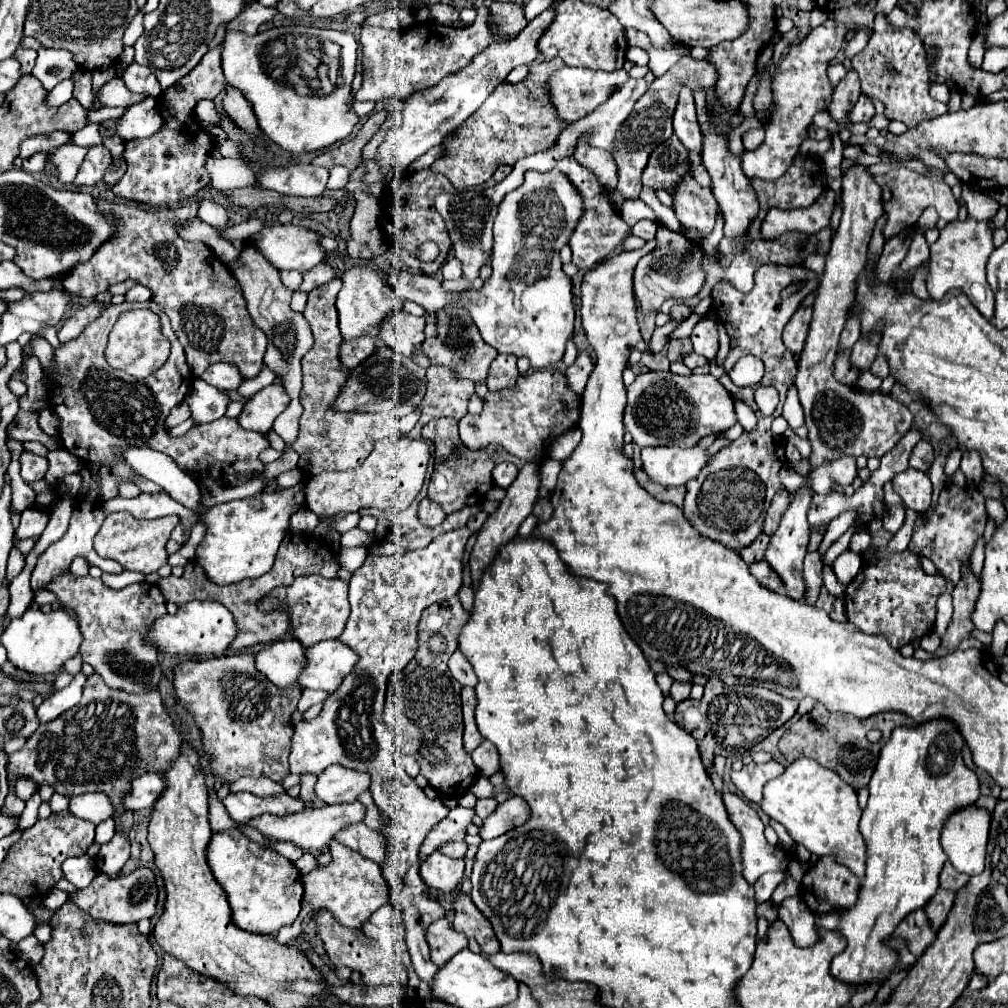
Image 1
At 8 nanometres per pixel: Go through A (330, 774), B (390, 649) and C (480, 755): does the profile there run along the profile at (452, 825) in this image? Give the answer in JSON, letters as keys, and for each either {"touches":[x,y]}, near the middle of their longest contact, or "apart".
{"A":"apart","B":{"touches":[426,834]},"C":"apart"}

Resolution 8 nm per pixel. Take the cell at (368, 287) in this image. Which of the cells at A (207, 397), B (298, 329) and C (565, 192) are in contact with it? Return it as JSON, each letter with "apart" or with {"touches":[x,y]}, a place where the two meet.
{"A":"apart","B":"apart","C":{"touches":[388,285]}}

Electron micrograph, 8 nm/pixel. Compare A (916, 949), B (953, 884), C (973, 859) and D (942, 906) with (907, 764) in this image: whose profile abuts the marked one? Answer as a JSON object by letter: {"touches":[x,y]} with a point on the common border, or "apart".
{"A":{"touches":[903,919]},"B":{"touches":[940,874]},"C":{"touches":[943,827]},"D":{"touches":[930,898]}}

